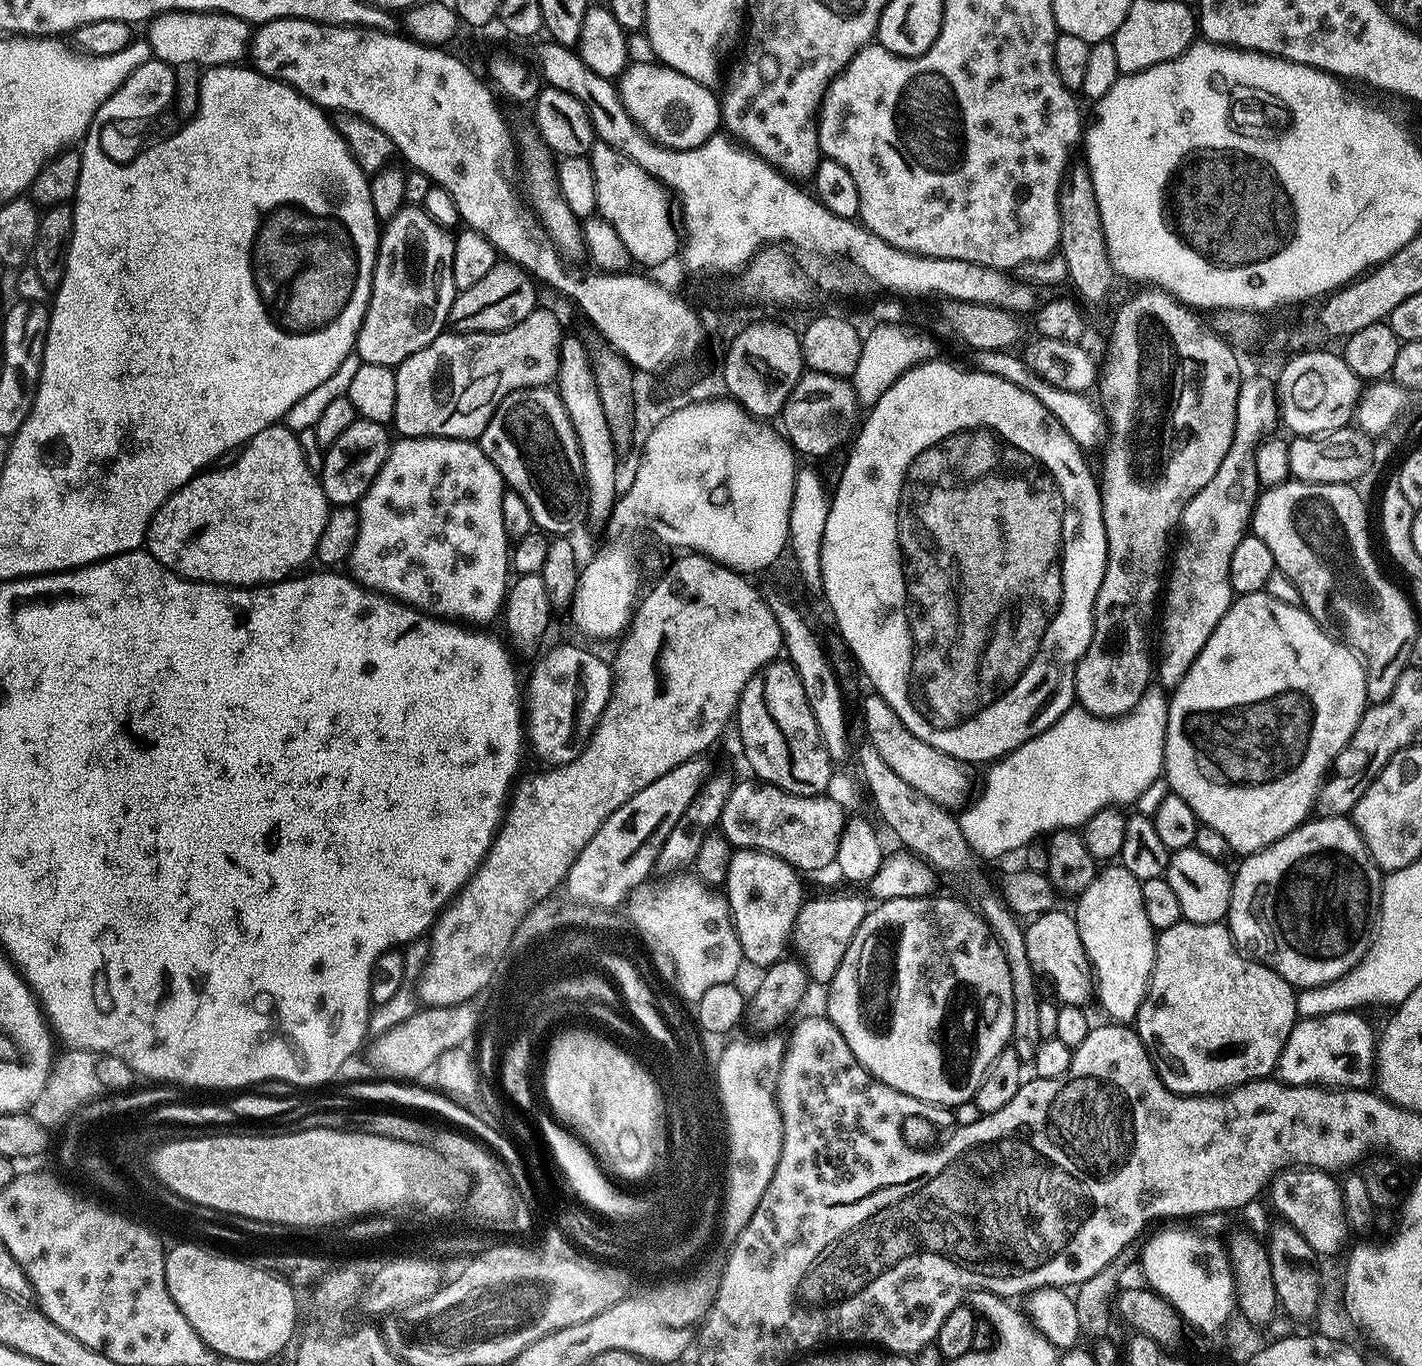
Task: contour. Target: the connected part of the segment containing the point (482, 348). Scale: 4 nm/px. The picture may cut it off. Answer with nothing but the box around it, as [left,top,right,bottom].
[394,306,562,441]

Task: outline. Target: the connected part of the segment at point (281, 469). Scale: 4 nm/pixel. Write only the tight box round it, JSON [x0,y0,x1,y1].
[147,423,330,586]

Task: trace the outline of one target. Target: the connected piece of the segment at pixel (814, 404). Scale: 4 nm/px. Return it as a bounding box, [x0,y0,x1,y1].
[782,370,857,457]

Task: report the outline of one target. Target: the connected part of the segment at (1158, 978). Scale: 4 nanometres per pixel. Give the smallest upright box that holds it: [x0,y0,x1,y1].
[1134,922,1297,1096]

